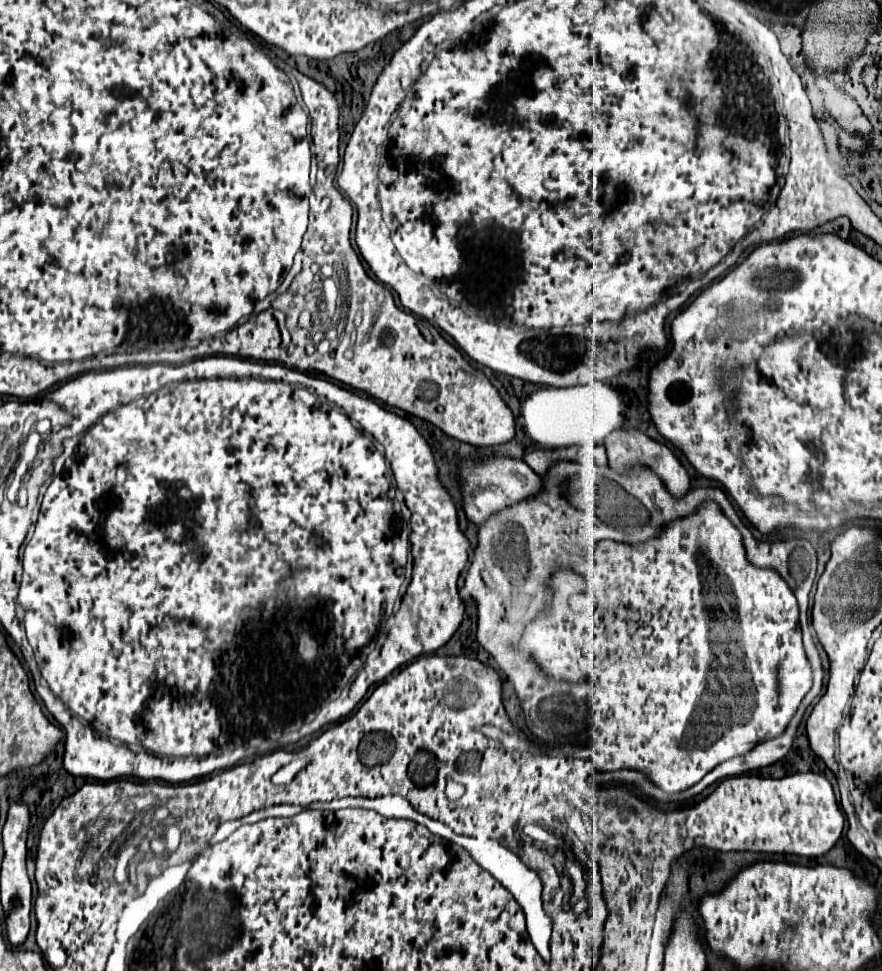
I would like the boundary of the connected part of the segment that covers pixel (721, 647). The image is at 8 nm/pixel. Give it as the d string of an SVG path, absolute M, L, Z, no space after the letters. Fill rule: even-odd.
M714 500L702 502L690 516L666 522L662 528L658 528L656 536L652 536L646 542L640 542L640 544L620 544L612 540L598 542L590 558L594 558L597 575L594 572L592 578L588 580L582 574L576 574L568 568L560 568L552 574L550 578L552 604L548 604L548 608L542 610L532 620L532 624L524 630L524 634L516 642L516 650L526 654L546 674L546 678L554 682L568 682L568 684L590 682L590 675L595 674L595 666L598 666L598 674L596 674L598 680L594 684L592 706L590 706L592 718L590 718L590 730L588 730L590 732L588 750L590 750L590 760L594 762L596 770L614 772L614 770L630 768L636 772L644 772L644 776L648 776L652 784L656 784L668 794L674 794L674 792L688 790L690 786L694 786L720 762L734 756L748 754L750 748L756 748L758 744L780 736L788 728L802 698L812 688L812 668L802 646L802 632L798 624L798 602L796 602L794 592L786 584L786 580L782 580L782 576L776 570L760 568L760 566L754 566L750 560L746 560L746 550L742 546L742 536L738 528L724 516L724 512L720 512ZM732 604L736 604L736 632L740 632L738 640L736 636L732 636Z

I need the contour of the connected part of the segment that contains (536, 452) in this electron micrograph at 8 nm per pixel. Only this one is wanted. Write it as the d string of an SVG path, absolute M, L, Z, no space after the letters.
M534 448L532 452L524 454L522 458L536 474L544 474L550 464L558 460L568 460L568 448L554 448L554 450L544 450L544 448Z

